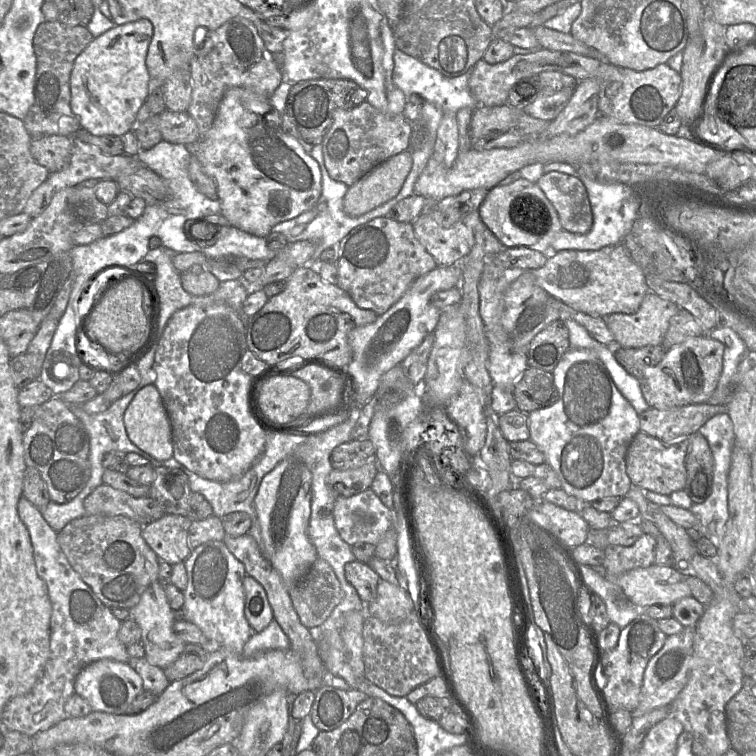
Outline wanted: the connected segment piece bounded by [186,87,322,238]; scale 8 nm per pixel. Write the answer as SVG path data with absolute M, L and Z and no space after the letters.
M229 88L220 102L216 118L211 129L193 145L186 146L189 148L190 153L197 157L202 170L215 181L218 200L221 205L221 214L223 217L226 218L226 220L228 220L233 226L249 233L250 235L265 238L271 232L271 228L277 223L293 219L303 212L312 209L321 195L321 173L317 162L304 151L297 139L294 139L284 133L281 128L281 113L272 107L270 100L248 88Z

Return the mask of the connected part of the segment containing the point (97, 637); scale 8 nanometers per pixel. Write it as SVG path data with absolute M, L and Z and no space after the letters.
M23 496L17 508L29 531L36 569L47 585L51 602L50 655L31 691L12 698L5 705L2 724L4 729L33 737L67 718L65 703L76 693L76 678L86 666L101 659L130 663L130 657L127 646L117 637L122 622L72 568L59 545L58 533L44 519L40 509Z

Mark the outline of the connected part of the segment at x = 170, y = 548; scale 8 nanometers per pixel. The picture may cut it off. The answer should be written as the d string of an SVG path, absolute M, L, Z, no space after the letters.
M165 514L142 528L142 537L160 561L170 565L184 562L191 553L188 542L192 520L188 516Z

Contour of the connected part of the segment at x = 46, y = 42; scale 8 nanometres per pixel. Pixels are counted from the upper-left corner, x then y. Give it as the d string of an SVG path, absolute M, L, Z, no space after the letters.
M58 20L55 21L44 21L42 22L35 33L34 40L33 40L33 45L34 45L34 51L37 57L37 72L36 72L36 82L35 82L35 100L33 105L31 106L28 114L24 118L23 122L25 125L26 130L32 137L40 137L44 135L62 135L62 136L69 136L69 137L76 137L76 133L80 129L84 129L87 131L87 129L83 128L77 115L75 115L71 109L71 85L70 85L70 78L71 78L71 73L75 64L75 61L77 57L80 55L80 53L86 49L86 47L93 41L94 36L90 32L87 26L69 26L66 24L61 23Z

